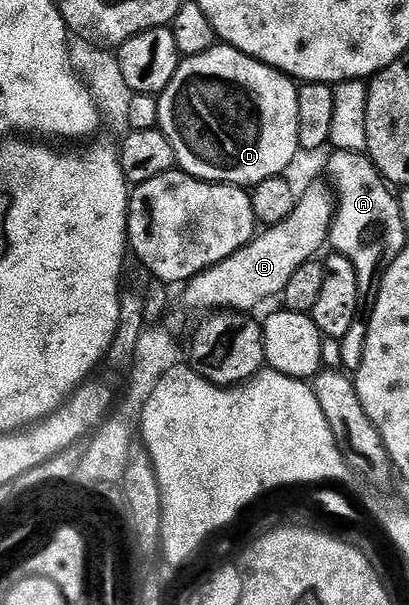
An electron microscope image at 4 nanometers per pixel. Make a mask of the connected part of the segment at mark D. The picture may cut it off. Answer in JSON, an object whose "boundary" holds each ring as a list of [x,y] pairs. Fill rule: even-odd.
{"boundary":[[[217,44],[201,56],[183,58],[173,80],[158,95],[159,124],[173,144],[178,169],[206,182],[225,182],[228,186],[253,188],[261,180],[278,178],[299,149],[299,86],[280,70],[250,58],[245,52]]]}

